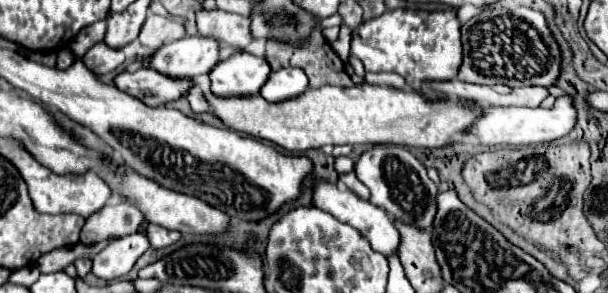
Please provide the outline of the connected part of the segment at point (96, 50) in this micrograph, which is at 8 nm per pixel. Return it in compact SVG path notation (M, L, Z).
M98 43L88 53L82 55L82 63L90 71L94 71L98 75L104 75L104 73L114 71L118 65L124 63L124 53L110 49L106 43Z

